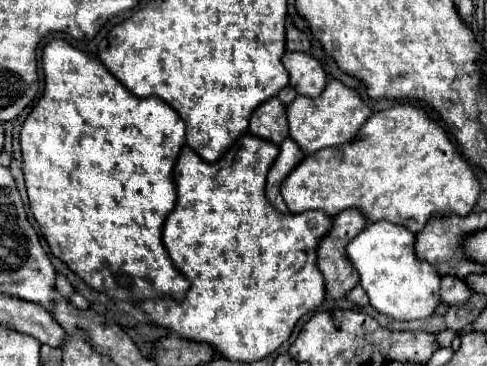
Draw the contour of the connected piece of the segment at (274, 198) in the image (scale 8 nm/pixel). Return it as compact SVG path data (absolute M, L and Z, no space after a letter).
M285 139L279 147L279 157L273 163L269 175L267 175L267 187L265 187L265 197L267 201L279 211L279 213L287 213L287 205L279 193L279 185L283 181L285 175L289 175L289 171L303 159L301 149L297 147L297 143L293 143L293 139Z

